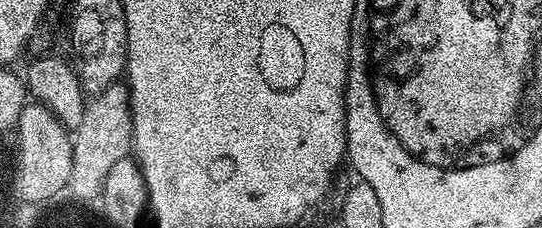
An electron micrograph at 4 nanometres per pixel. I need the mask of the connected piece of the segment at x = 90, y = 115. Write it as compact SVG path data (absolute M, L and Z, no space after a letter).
M116 81L86 104L83 123L72 134L72 173L67 187L75 197L74 200L81 202L93 199L95 192L101 189L107 172L111 171L112 164L130 154L132 136L133 124L130 121L128 86Z

